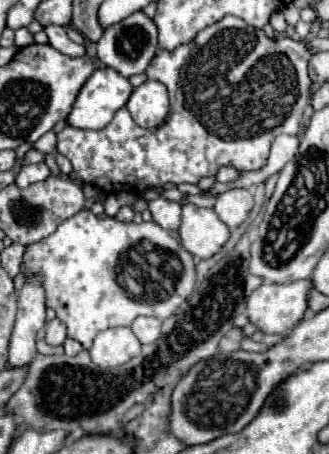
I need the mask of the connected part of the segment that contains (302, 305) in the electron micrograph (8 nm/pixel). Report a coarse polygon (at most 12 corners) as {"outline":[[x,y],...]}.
{"outline":[[310,281],[264,283],[246,307],[266,335],[284,335],[306,313]]}

